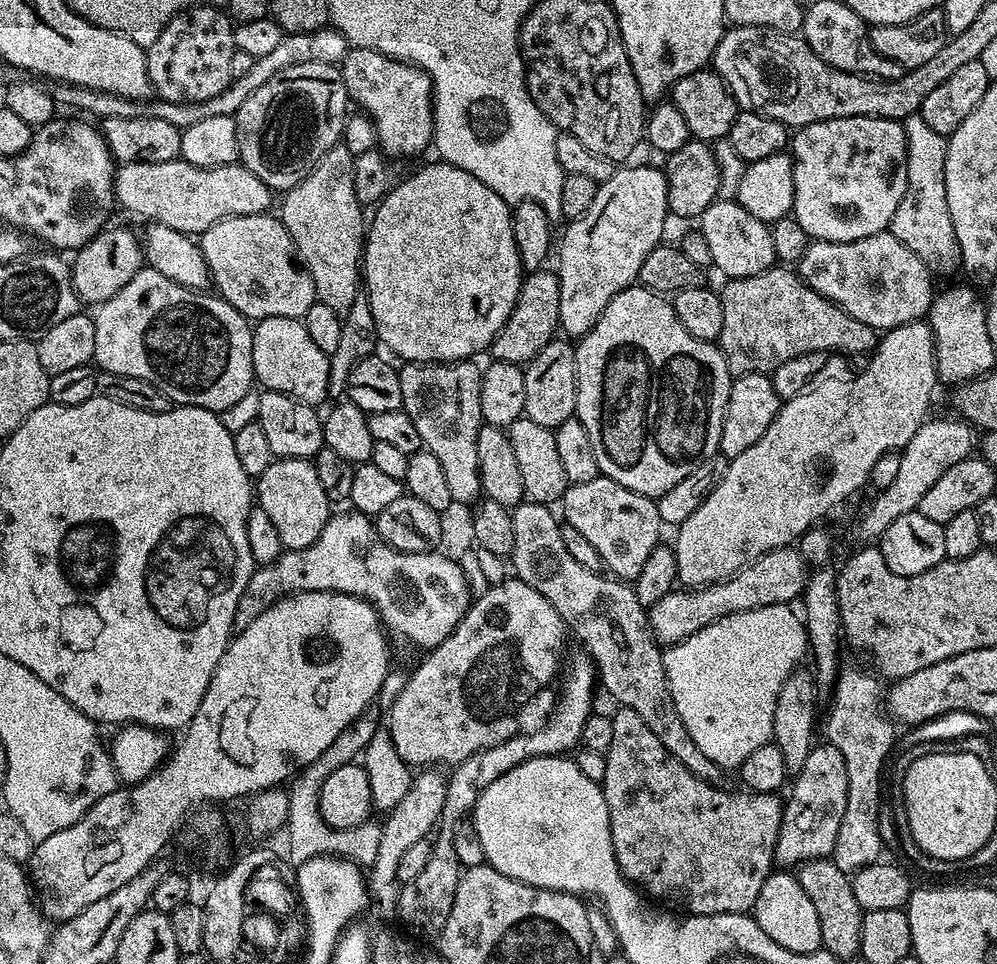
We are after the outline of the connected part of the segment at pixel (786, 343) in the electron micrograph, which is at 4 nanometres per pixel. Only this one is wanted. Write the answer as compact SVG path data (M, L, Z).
M780 266L775 269L776 277L768 272L758 273L752 277L729 279L720 292L722 302L722 334L718 341L719 351L724 357L726 371L733 378L746 374L763 372L770 374L782 362L798 358L798 354L807 352L865 352L871 353L878 343L877 329L850 318L844 308L822 298L820 294L800 279L791 267Z

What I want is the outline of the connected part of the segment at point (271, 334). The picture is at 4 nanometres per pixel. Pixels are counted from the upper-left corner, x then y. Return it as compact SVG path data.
M266 318L255 325L252 334L252 374L261 389L281 392L303 404L320 406L328 396L328 379L332 376L328 360L329 353L318 350L310 334L306 334L303 319Z

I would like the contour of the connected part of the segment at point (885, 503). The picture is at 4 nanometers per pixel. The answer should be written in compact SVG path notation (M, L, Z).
M959 418L951 419L925 420L918 434L914 434L914 438L910 438L908 445L899 453L899 469L894 482L875 493L877 496L873 498L872 505L865 510L864 517L856 528L857 534L864 539L864 542L879 541L880 536L886 534L891 523L902 518L902 514L917 511L922 502L922 494L926 494L926 490L930 490L930 486L934 486L934 482L938 482L938 478L942 478L942 474L946 474L950 466L973 455L978 444L978 436L975 436L977 433L973 425Z

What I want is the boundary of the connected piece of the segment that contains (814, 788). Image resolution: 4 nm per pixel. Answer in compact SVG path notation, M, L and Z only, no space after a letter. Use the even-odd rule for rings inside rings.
M817 743L810 750L810 758L806 758L806 763L795 773L791 784L792 793L788 800L786 796L784 817L780 819L775 863L780 866L799 866L808 860L831 857L834 842L838 842L842 814L846 814L846 762L842 762L842 754L838 754L833 744Z

